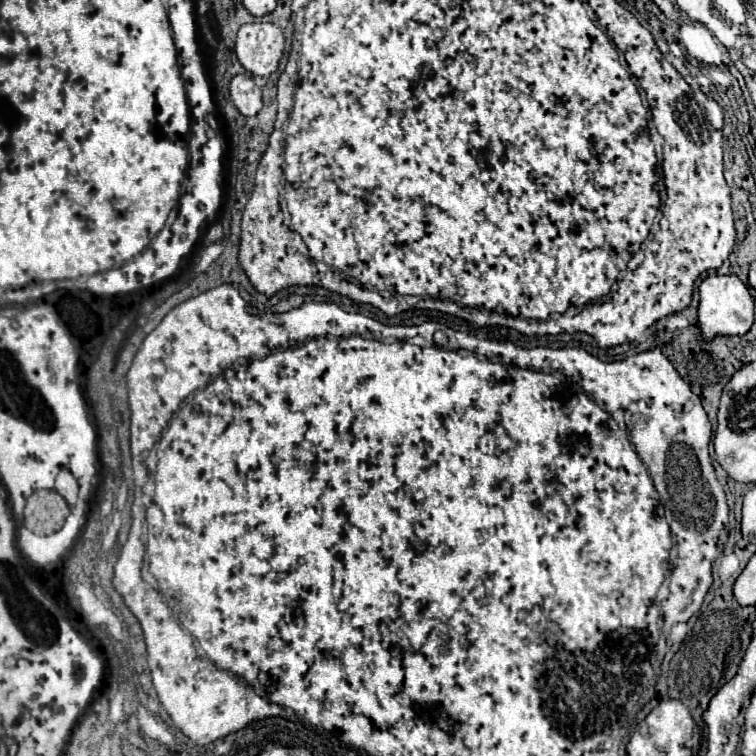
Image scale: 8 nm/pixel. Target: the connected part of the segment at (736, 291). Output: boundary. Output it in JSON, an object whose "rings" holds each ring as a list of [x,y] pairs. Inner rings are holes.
{"rings":[[[710,274],[702,280],[700,288],[700,308],[698,324],[702,328],[704,340],[712,340],[718,334],[738,334],[744,336],[754,324],[754,300],[748,286],[736,274]]]}

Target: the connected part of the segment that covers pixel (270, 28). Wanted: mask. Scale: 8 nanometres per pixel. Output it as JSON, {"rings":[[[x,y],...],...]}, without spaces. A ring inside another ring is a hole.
{"rings":[[[272,22],[244,24],[236,38],[238,62],[254,76],[268,78],[284,56],[284,32]]]}

